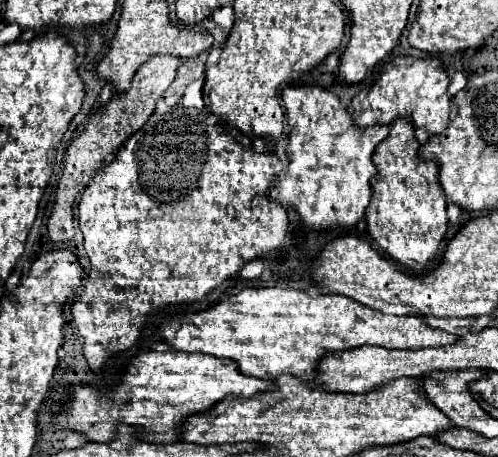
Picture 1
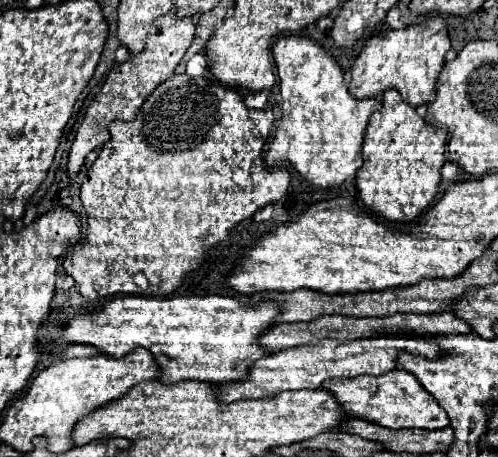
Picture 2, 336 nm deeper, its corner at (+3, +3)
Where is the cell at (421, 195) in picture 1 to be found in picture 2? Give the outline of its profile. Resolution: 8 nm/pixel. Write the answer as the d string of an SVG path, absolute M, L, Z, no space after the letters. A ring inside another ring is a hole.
M394 88L386 90L382 94L382 108L368 120L362 144L364 164L356 174L360 200L390 222L414 222L438 194L440 168L446 162L446 134L444 128L426 124Z

